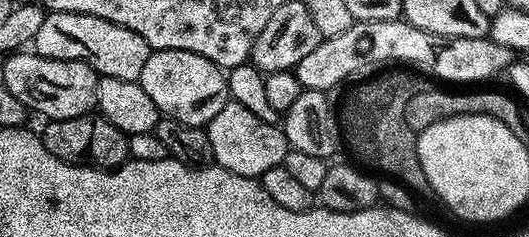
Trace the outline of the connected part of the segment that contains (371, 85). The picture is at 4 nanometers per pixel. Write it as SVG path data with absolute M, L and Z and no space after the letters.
M391 68L388 74L379 74L375 79L367 78L364 82L356 81L351 91L343 98L343 103L338 103L337 117L341 127L341 138L357 157L360 163L368 162L372 171L380 170L383 174L392 174L400 178L411 190L424 194L429 200L439 199L439 190L435 190L435 182L431 182L431 174L427 174L427 166L423 166L423 134L431 130L431 126L443 126L443 122L455 122L455 118L491 118L491 122L499 122L503 130L509 130L502 119L490 115L488 111L451 111L427 125L415 127L404 118L397 116L397 124L393 124L392 97L405 96L405 88L413 86L413 72L403 68Z

